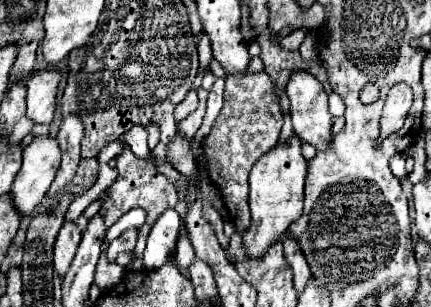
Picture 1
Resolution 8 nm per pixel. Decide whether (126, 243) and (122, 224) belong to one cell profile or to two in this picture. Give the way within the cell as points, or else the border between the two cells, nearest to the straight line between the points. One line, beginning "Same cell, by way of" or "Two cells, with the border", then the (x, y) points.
Two cells, with the border (106, 247), (110, 245), (110, 243), (113, 242), (115, 238), (121, 236), (121, 234), (123, 234), (125, 230), (131, 228), (138, 229)

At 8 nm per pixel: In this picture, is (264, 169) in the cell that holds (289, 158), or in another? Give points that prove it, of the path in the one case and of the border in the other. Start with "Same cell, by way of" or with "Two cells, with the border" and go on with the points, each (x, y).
Same cell, by way of (276, 163)

